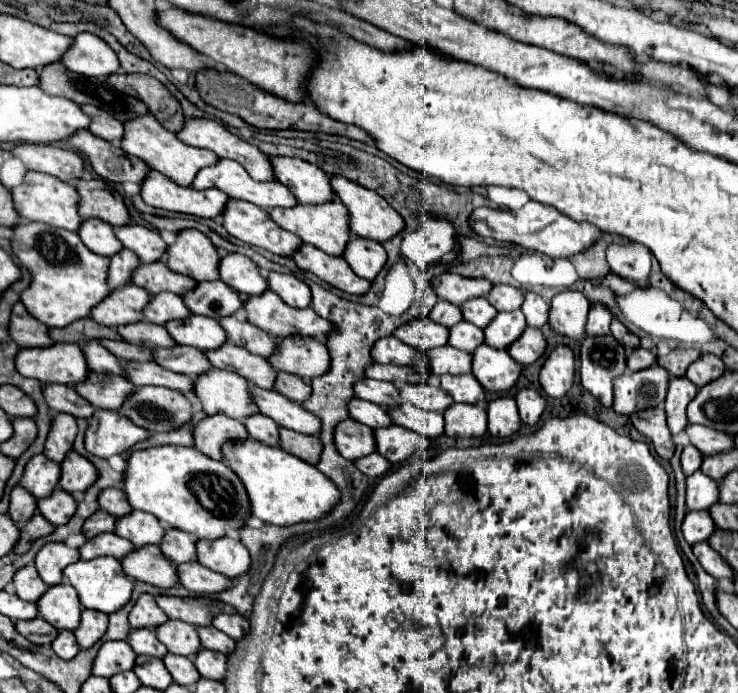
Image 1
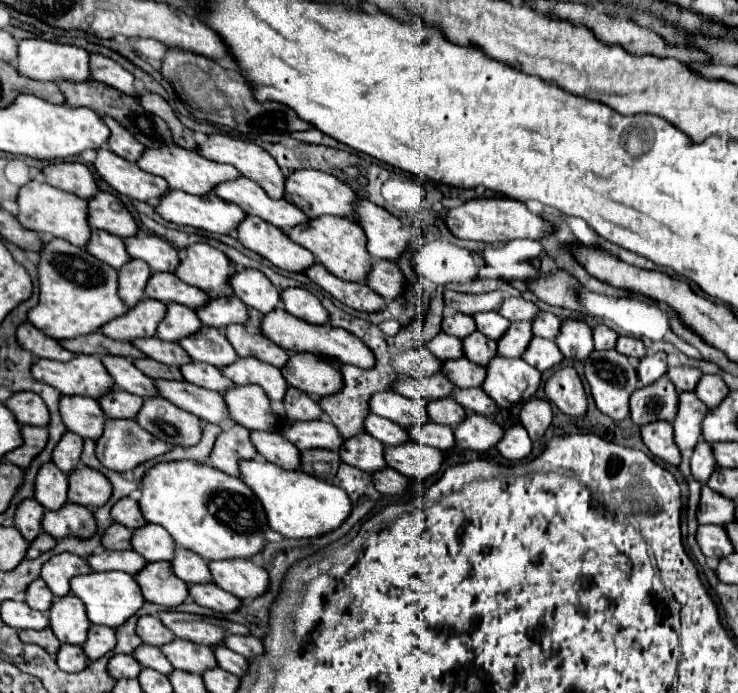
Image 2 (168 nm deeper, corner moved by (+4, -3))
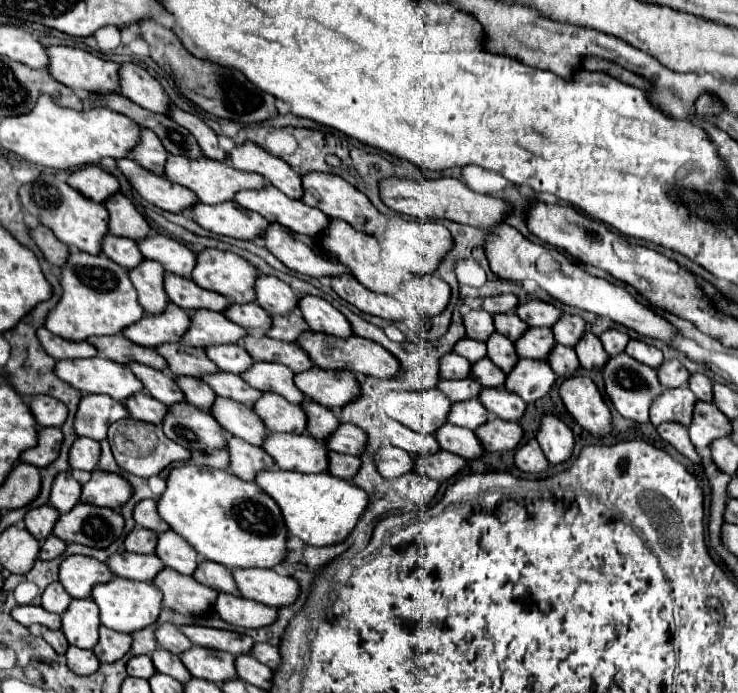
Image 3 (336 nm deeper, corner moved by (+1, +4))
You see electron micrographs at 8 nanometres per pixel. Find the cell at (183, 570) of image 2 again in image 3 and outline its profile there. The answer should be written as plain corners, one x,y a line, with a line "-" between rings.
203,561
199,569
195,571
195,579
217,593
229,593
229,595
239,595
239,589
233,579
233,571
229,571
223,565
215,565
211,561

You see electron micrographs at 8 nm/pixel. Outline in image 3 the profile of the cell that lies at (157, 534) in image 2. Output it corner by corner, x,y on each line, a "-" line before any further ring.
175,531
159,533
157,557
161,557
167,567
175,569
181,575
193,575
201,563
199,553
195,553
195,549
191,549
191,545

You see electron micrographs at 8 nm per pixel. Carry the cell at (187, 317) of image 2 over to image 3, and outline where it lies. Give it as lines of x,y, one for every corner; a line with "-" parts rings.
203,309
191,315
191,329
185,333
183,343
203,349
213,345
239,345
251,333
251,329
235,325
223,313
209,313

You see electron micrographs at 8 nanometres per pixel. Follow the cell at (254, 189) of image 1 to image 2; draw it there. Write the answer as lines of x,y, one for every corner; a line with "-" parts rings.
244,176
216,184
212,188
212,192
216,196
220,196
222,200
230,200
230,202
238,204
246,214
260,216
262,220
266,220
282,230
308,222
308,216
304,216
304,212
300,212
300,208
286,202
284,198
282,200
268,198
266,192
256,182
252,182

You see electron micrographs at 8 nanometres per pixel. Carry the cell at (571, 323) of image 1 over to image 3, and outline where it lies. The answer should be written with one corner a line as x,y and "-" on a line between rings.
587,331
587,337
583,337
583,341
579,341
575,351
581,361
581,367
585,367
589,371
603,369
607,363
607,353
605,353
601,341
591,331

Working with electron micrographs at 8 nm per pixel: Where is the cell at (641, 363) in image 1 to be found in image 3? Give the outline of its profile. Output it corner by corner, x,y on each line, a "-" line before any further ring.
675,359
675,361
665,361
659,371
659,381
665,389
675,389
675,387
683,387
689,381
689,371

